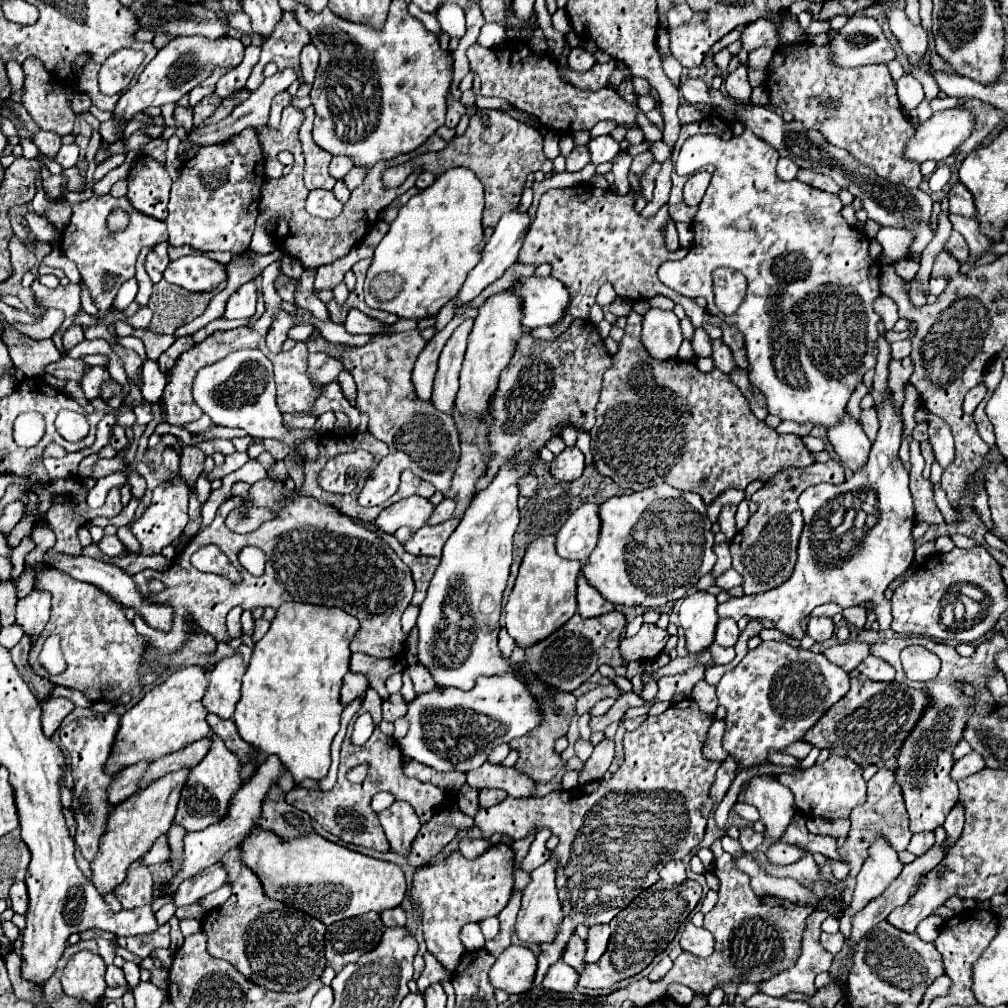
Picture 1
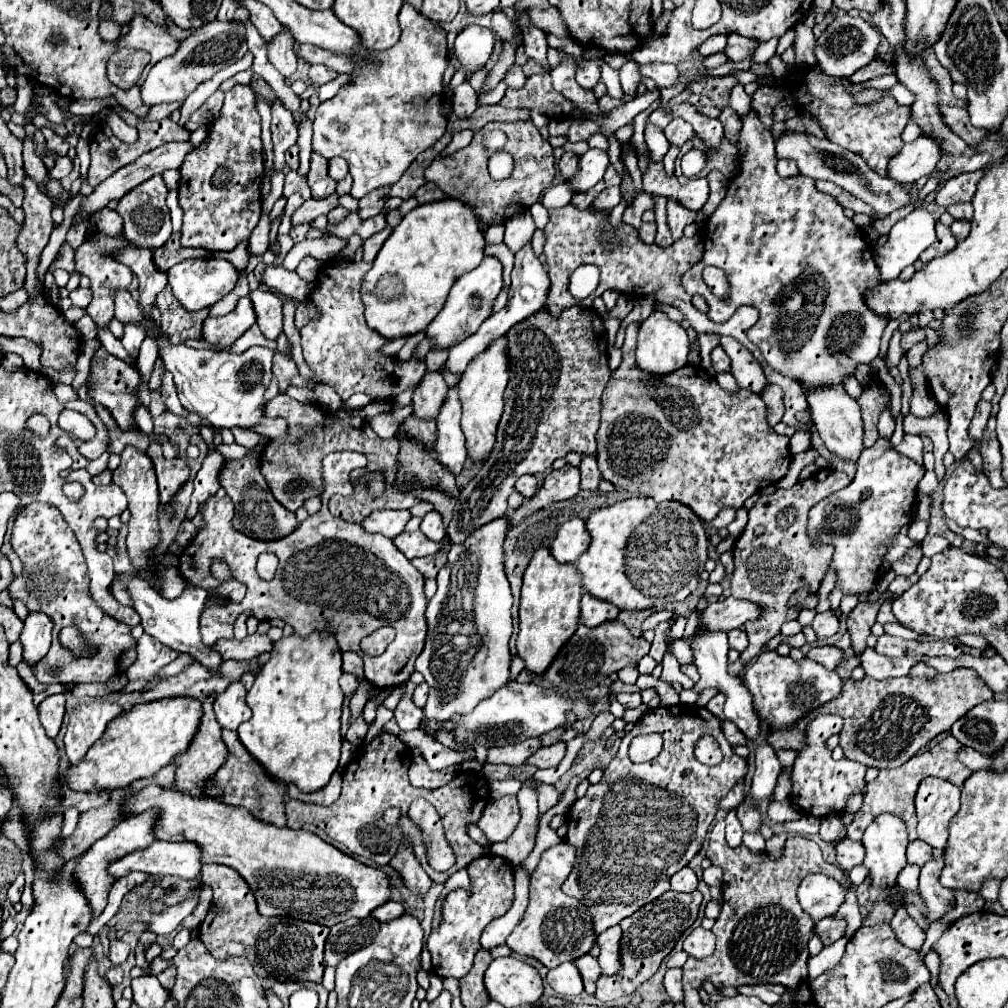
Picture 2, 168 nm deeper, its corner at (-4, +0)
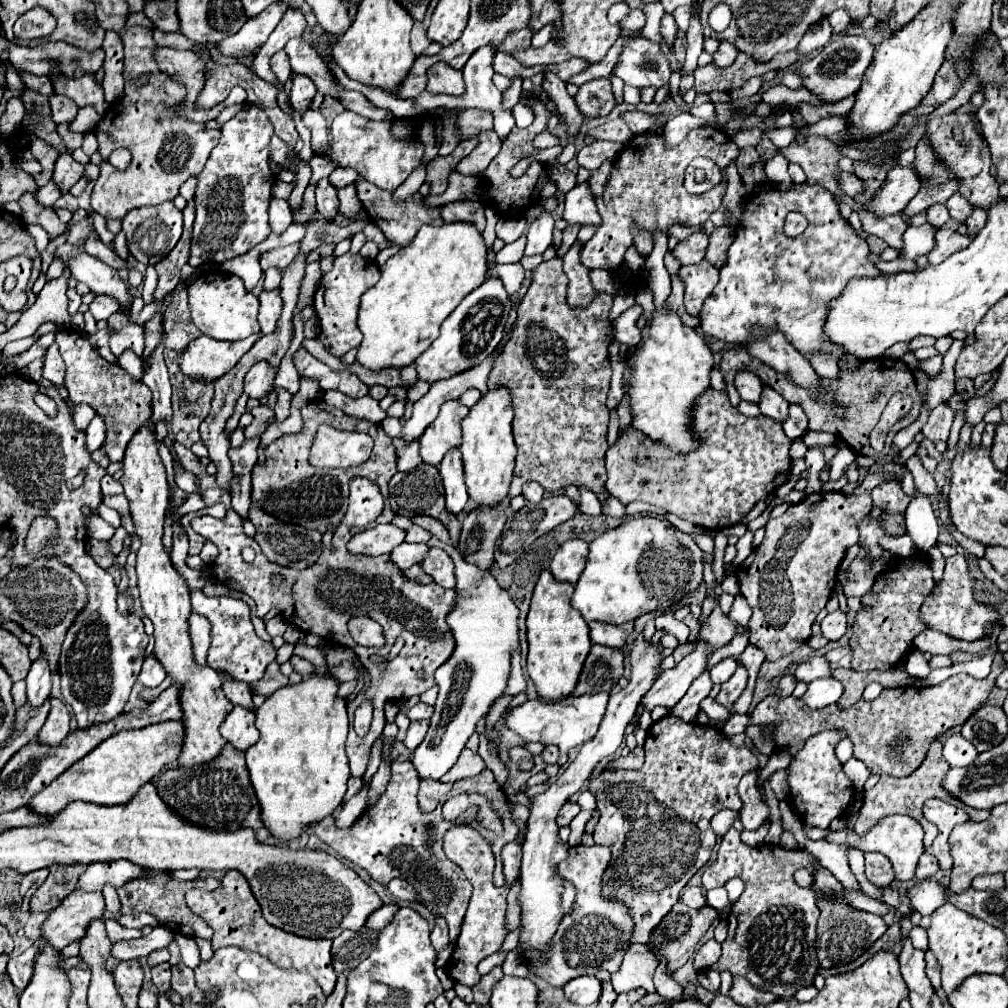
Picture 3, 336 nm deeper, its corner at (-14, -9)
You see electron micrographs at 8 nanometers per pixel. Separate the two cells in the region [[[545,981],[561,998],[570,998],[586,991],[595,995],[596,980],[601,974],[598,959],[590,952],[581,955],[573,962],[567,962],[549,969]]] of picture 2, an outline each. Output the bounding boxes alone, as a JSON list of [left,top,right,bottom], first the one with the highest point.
[[574,952,601,995],[545,962,584,998]]

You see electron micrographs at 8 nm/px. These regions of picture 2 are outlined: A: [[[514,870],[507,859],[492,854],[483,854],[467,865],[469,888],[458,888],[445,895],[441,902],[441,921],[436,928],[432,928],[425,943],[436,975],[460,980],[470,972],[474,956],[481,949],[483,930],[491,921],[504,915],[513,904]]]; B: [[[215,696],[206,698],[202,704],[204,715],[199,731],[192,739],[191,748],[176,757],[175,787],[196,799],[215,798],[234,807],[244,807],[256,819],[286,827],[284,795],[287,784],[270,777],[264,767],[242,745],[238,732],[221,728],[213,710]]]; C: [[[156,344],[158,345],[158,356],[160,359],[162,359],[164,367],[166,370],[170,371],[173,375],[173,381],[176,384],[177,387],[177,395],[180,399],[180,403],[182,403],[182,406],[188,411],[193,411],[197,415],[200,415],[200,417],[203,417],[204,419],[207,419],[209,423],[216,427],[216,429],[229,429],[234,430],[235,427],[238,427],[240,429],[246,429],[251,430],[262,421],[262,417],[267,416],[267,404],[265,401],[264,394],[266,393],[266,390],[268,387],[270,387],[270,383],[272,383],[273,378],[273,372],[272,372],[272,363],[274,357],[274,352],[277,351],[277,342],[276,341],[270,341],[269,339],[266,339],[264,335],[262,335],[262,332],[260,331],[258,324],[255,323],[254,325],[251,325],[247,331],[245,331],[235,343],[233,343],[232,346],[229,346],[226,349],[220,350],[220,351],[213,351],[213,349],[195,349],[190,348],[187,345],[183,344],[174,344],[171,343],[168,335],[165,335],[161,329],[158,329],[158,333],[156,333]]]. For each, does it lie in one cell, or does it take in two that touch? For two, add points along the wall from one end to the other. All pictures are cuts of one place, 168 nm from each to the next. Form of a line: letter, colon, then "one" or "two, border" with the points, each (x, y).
A: one
B: two, border (221, 728), (221, 739), (228, 753), (227, 758), (208, 783), (205, 793), (209, 797)
C: two, border (225, 349), (230, 352), (239, 353), (249, 346), (262, 345), (273, 352)

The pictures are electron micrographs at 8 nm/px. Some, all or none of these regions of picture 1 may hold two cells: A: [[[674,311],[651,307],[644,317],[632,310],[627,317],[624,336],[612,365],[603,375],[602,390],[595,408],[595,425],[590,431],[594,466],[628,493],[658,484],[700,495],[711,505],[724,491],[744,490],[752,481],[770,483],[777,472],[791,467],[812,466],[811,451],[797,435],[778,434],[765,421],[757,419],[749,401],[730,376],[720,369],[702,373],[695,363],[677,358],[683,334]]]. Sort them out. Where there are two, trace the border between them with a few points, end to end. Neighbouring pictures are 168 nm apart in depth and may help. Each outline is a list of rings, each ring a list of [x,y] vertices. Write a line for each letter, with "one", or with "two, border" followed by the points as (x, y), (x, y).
A: two, border (643, 317), (641, 319), (639, 339), (644, 350), (653, 358), (660, 360), (676, 358)

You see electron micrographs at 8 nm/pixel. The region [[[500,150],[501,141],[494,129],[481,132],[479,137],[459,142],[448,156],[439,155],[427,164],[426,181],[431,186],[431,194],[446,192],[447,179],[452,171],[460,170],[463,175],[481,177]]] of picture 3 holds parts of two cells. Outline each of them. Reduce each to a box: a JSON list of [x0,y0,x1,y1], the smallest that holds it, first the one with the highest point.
[[457,129,501,177],[426,137,478,195]]

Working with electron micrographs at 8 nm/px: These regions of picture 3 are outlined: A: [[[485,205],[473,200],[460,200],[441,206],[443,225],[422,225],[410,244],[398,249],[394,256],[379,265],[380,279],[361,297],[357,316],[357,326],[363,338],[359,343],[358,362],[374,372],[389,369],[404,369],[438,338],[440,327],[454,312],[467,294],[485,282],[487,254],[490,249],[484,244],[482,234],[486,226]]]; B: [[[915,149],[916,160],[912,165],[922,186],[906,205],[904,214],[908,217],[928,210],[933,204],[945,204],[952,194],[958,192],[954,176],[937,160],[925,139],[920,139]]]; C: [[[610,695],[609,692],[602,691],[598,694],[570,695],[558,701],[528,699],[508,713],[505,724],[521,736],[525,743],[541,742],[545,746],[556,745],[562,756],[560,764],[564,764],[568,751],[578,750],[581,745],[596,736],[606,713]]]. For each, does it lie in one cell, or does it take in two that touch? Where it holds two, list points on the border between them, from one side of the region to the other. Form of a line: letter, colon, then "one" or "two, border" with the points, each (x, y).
A: two, border (443, 223), (454, 221), (468, 222), (481, 234)
B: one
C: one

